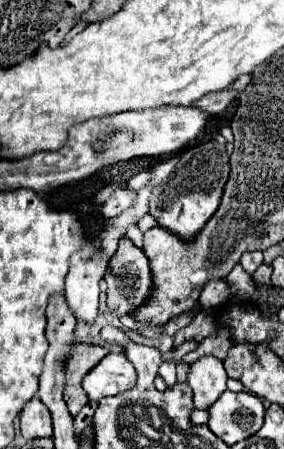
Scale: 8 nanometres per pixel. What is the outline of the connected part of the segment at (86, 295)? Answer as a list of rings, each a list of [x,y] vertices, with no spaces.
[[[103,229],[97,239],[101,241],[101,249],[91,261],[83,261],[81,257],[71,259],[71,269],[65,279],[65,301],[71,313],[91,325],[97,319],[97,299],[99,299],[99,279],[103,277],[111,253],[115,253],[117,243],[123,235],[115,229]]]

